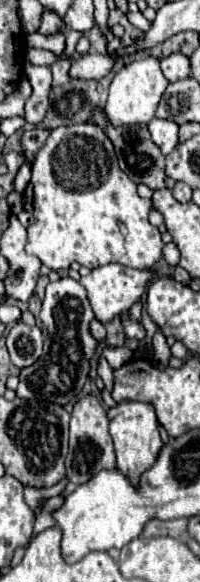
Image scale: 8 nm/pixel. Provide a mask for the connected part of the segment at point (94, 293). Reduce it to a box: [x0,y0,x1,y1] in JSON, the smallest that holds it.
[79,264,151,324]

